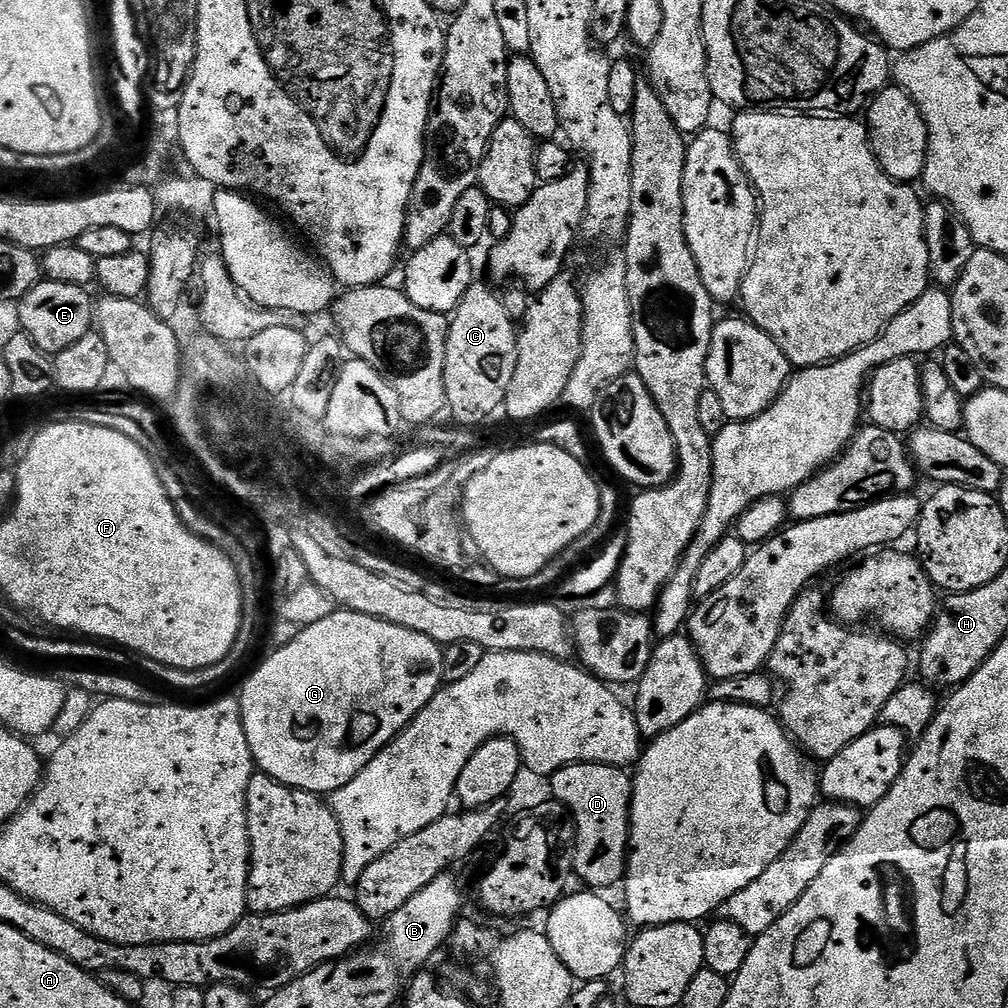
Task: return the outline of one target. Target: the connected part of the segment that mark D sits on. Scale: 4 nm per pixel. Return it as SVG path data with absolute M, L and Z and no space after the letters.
M571 764L552 775L552 794L568 809L576 823L575 875L585 880L592 890L608 890L611 884L619 885L626 875L628 853L630 851L630 821L632 819L633 777L628 776L623 767L611 764Z

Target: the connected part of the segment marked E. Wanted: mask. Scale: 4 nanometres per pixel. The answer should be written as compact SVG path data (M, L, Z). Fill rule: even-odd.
M41 279L19 300L22 331L43 352L49 354L66 350L66 346L74 346L78 338L94 328L94 297L88 291L87 287L79 288L66 282Z

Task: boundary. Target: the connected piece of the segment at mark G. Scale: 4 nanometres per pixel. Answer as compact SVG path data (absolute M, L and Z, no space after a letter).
M335 610L322 621L301 627L300 633L289 645L277 648L271 654L273 656L266 657L253 670L252 677L245 682L244 689L238 693L242 726L246 730L246 742L250 746L255 767L270 778L274 778L279 784L303 792L331 794L346 786L346 782L350 782L350 778L354 778L358 770L365 768L424 709L426 702L430 702L430 698L434 698L434 694L440 691L445 683L444 648L441 645L426 638L426 634L418 634L418 630L406 630L406 626L394 626L394 622L382 622L382 618L370 618L366 614L347 610Z

